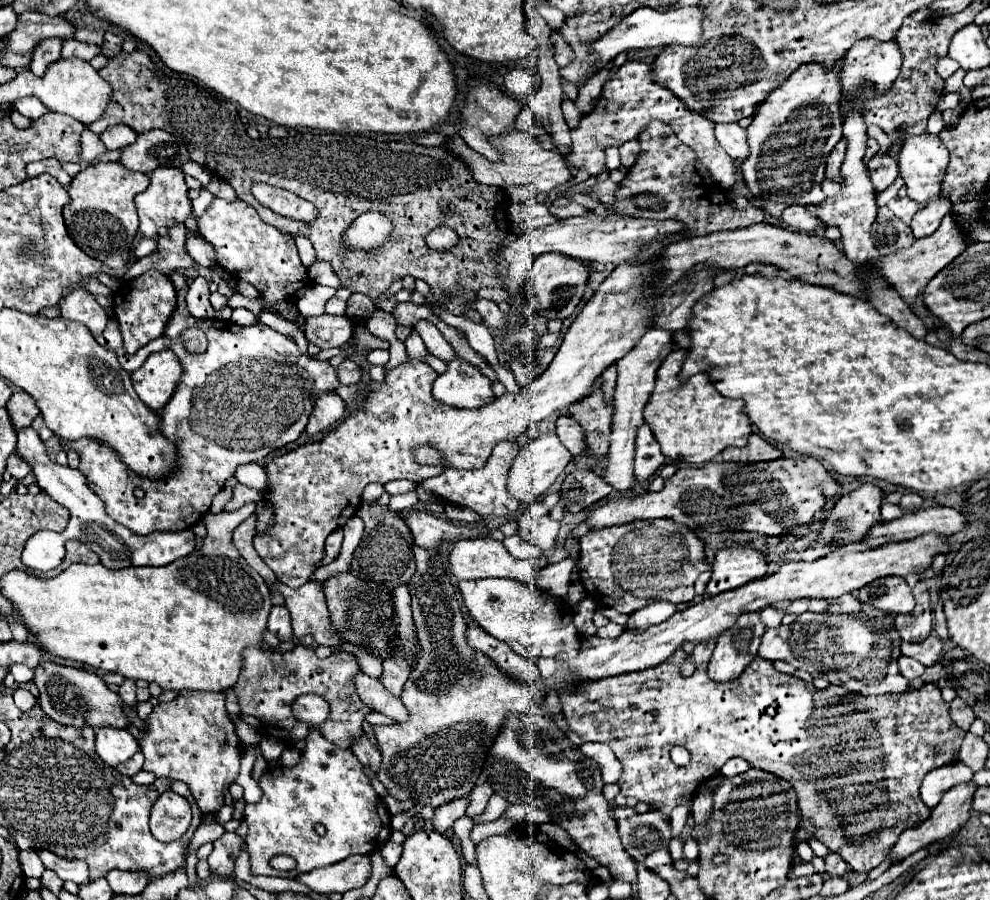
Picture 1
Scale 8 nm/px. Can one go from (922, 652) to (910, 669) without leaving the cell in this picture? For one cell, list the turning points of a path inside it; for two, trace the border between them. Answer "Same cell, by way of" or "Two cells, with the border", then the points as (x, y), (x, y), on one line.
Two cells, with the border (901, 655), (905, 655), (907, 658), (915, 659), (916, 661), (919, 661), (920, 663), (922, 663), (922, 665), (925, 666)

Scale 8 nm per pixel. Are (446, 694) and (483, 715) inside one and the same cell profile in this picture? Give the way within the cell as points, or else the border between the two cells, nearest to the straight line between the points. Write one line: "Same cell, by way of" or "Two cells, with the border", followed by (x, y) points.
Same cell, by way of (464, 711)

